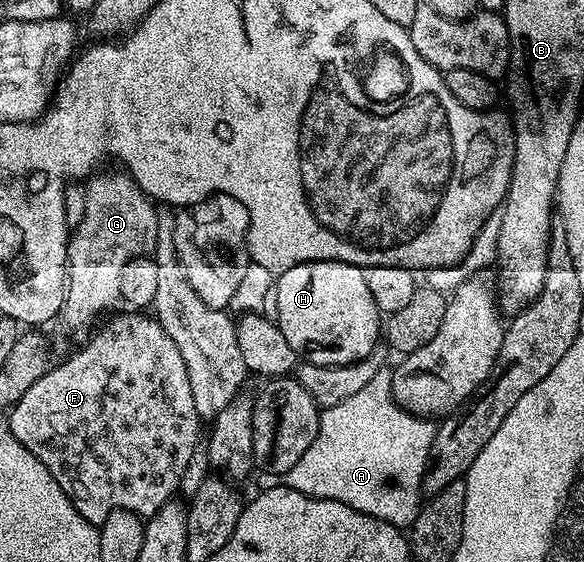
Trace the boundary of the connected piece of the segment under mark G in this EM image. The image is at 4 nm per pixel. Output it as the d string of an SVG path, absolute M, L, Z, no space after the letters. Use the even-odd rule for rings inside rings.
M126 172L96 173L85 186L85 216L70 231L65 251L67 294L57 319L67 330L83 330L98 314L120 301L121 271L134 258L150 255L157 244L156 203Z

